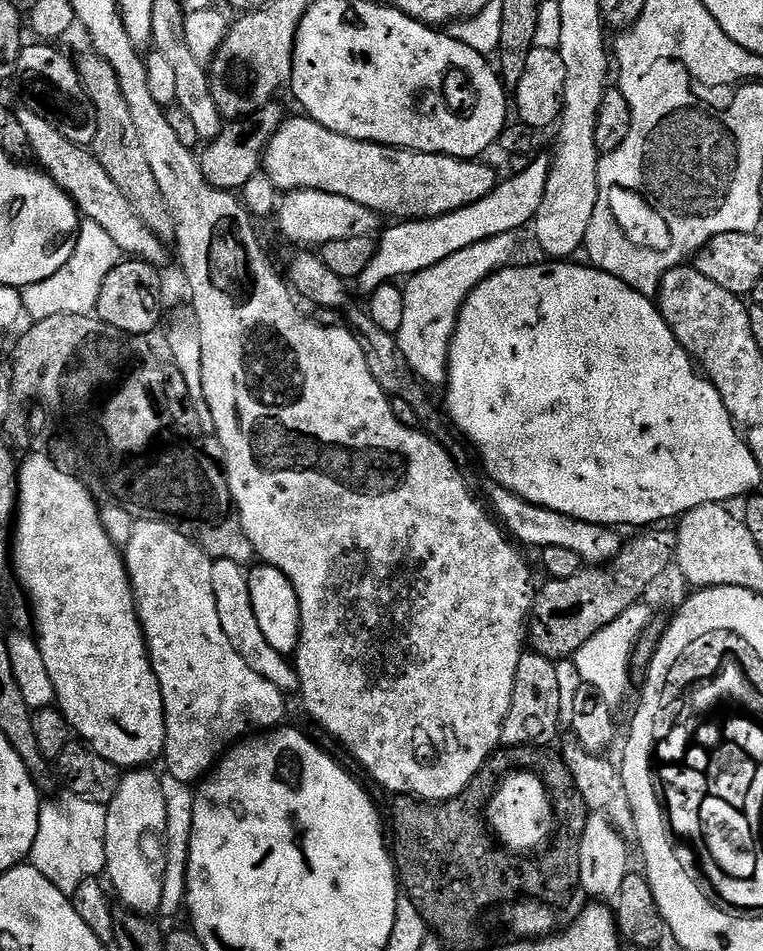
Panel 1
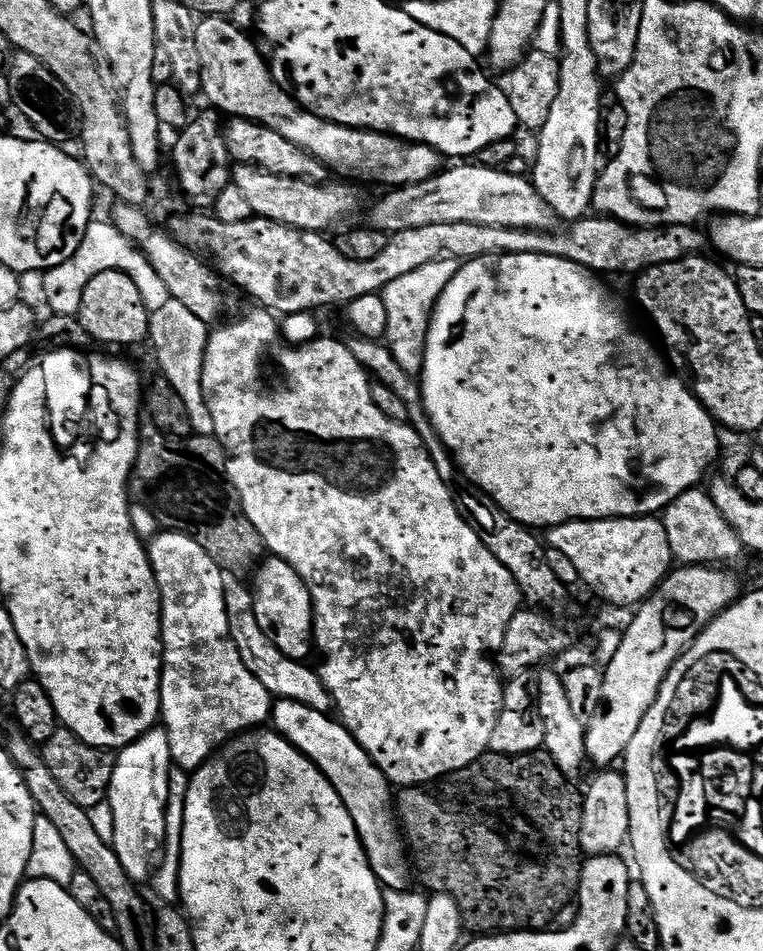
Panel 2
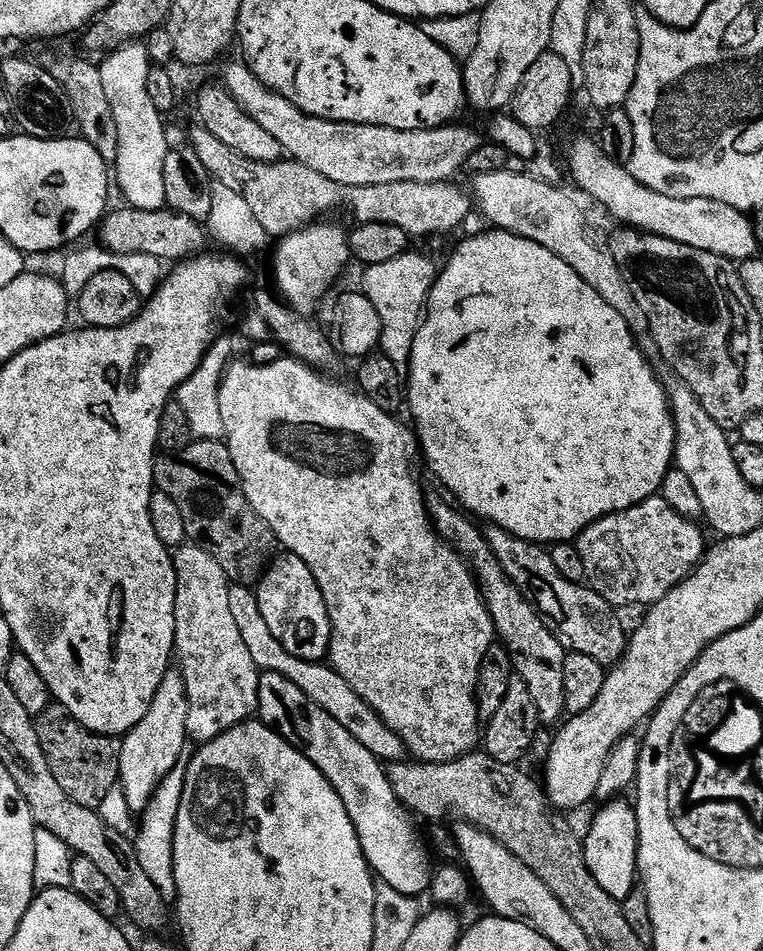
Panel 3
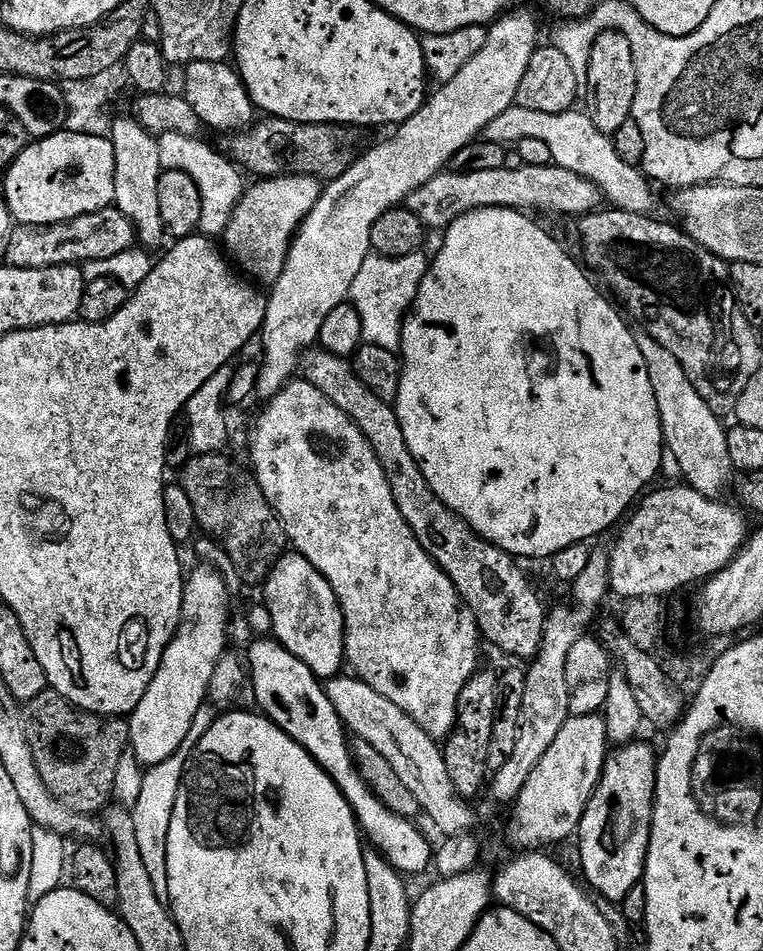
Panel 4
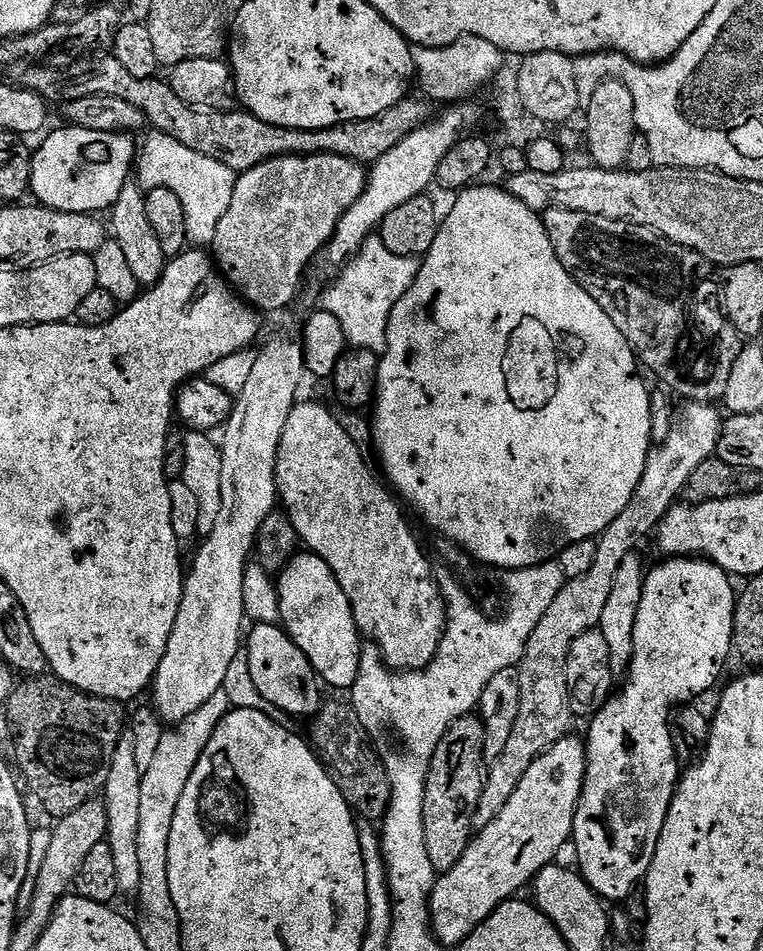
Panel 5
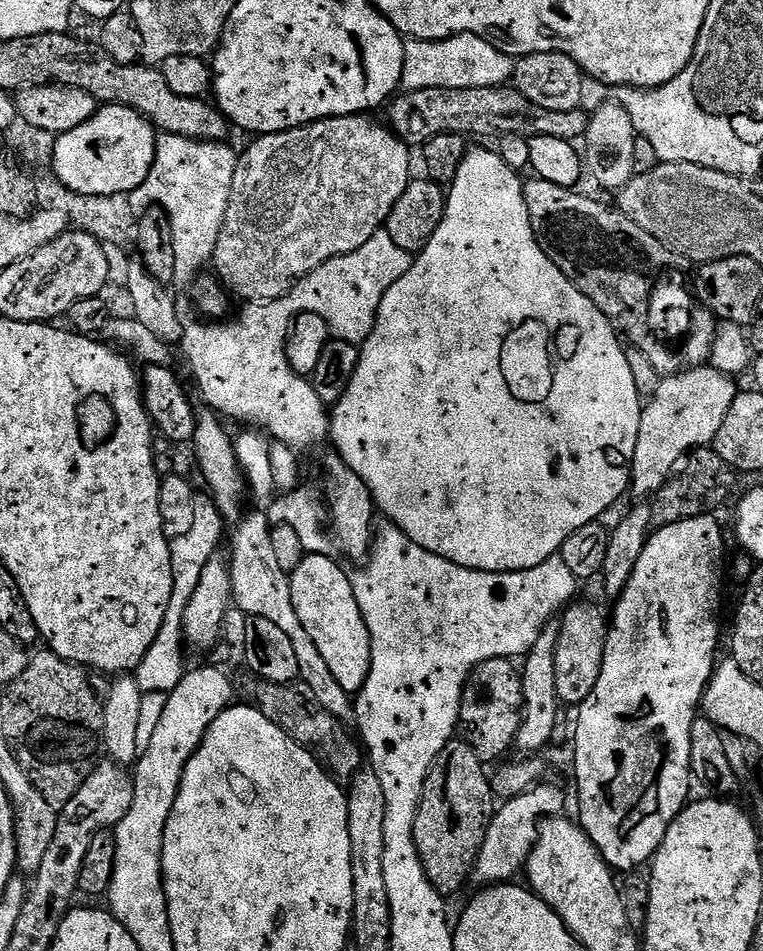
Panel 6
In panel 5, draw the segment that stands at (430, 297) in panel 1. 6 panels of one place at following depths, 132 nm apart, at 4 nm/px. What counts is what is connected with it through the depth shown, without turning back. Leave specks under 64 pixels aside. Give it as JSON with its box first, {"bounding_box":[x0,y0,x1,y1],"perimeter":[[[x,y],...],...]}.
{"bounding_box":[323,234,421,354],"perimeter":[[[370,234],[347,263],[339,269],[336,281],[324,292],[323,311],[338,318],[348,344],[377,354],[386,346],[386,330],[398,298],[410,290],[420,272],[421,261],[414,256],[390,254],[379,234]]]}

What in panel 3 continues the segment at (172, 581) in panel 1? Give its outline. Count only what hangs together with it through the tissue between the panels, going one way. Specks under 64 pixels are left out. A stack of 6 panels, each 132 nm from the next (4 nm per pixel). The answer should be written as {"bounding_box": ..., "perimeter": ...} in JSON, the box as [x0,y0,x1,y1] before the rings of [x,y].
{"bounding_box":[174,546,261,745],"perimeter":[[[203,546],[177,547],[174,559],[178,578],[175,655],[188,695],[186,726],[197,745],[209,744],[226,730],[257,715],[261,669],[250,658],[238,622],[234,622],[234,610],[230,610],[233,585],[222,566]]]}

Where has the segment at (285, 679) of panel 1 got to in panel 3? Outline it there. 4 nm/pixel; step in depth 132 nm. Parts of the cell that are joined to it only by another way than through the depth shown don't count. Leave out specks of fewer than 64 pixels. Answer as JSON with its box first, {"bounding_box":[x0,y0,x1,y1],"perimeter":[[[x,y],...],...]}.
{"bounding_box":[230,587,406,762],"perimeter":[[[232,587],[230,610],[234,610],[234,622],[238,622],[242,642],[246,642],[246,650],[250,650],[250,658],[254,658],[257,668],[290,678],[294,686],[298,686],[311,700],[318,702],[322,710],[329,712],[334,722],[346,726],[346,730],[350,730],[350,734],[354,734],[354,738],[358,738],[358,742],[362,742],[362,746],[366,746],[366,750],[370,750],[370,754],[374,754],[377,760],[391,762],[405,759],[406,749],[402,738],[351,688],[342,674],[338,674],[327,663],[294,658],[294,654],[286,651],[278,638],[270,634],[270,626],[266,626],[266,618],[262,618],[262,610],[258,610],[256,594],[251,587]]]}

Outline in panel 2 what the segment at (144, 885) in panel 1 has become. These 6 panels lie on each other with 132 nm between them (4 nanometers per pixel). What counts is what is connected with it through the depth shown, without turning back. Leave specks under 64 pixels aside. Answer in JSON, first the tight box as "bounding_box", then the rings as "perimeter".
{"bounding_box":[106,726,173,881],"perimeter":[[[157,726],[133,744],[119,749],[114,760],[114,778],[108,787],[106,803],[114,810],[113,850],[122,862],[122,870],[131,880],[151,881],[164,850],[166,814],[170,798],[170,774],[173,770],[167,731]]]}

